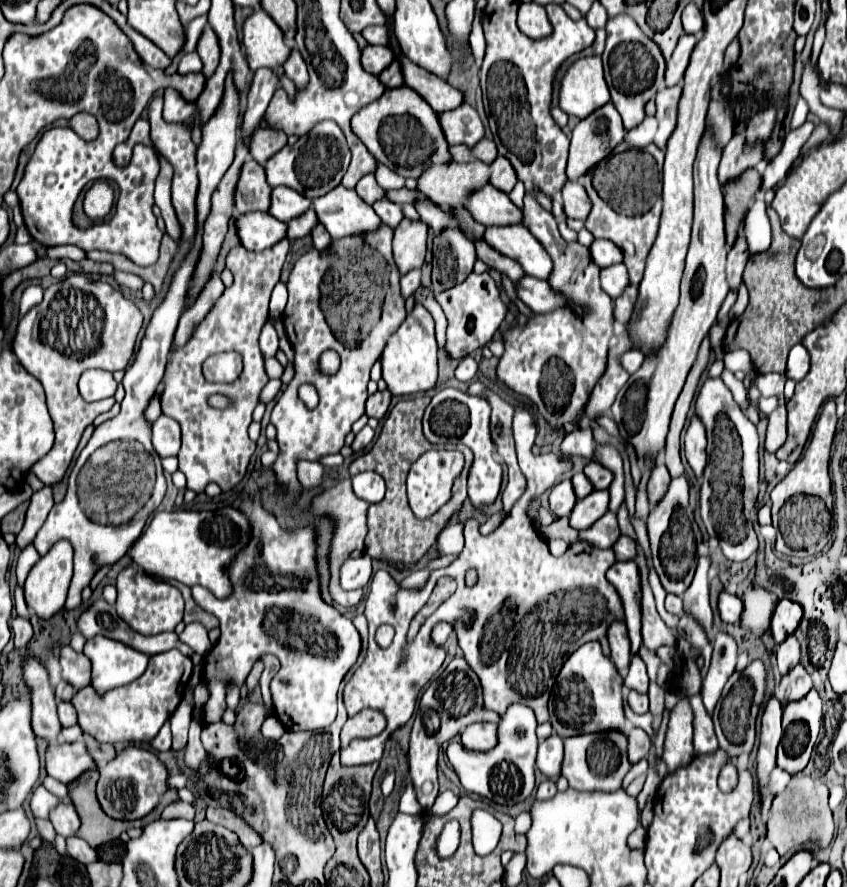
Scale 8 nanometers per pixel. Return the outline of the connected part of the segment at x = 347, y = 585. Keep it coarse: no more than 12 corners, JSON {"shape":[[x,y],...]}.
{"shape":[[369,554],[347,558],[339,570],[343,590],[365,588],[371,580]]}

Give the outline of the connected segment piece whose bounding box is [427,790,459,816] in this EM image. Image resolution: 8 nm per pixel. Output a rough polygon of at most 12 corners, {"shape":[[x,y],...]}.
{"shape":[[451,790],[437,796],[429,814],[443,816],[457,806],[459,796]]}

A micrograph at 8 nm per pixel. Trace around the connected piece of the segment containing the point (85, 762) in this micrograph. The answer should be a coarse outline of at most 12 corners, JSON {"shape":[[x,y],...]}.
{"shape":[[83,740],[49,744],[47,776],[73,782],[81,770],[97,768]]}

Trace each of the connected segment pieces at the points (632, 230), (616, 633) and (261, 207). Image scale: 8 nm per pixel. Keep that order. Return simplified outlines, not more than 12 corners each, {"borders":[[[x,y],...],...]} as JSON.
{"borders":[[[581,178],[591,212],[587,230],[623,252],[629,284],[639,286],[657,238],[661,200],[643,216],[617,214]],[[611,622],[607,640],[619,672],[631,662],[625,622]],[[255,160],[241,166],[235,214],[267,212],[271,188]]]}

